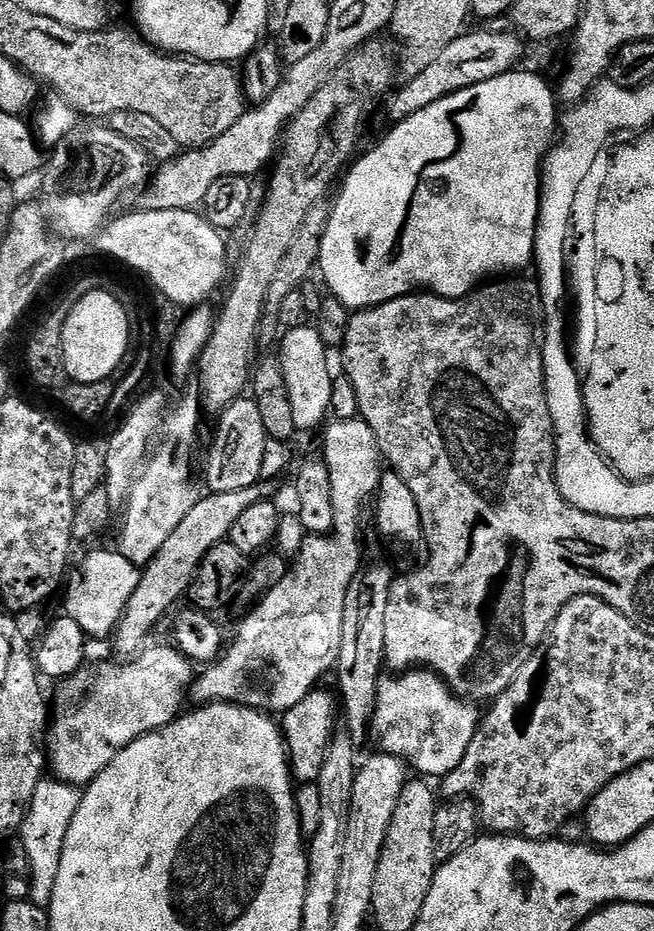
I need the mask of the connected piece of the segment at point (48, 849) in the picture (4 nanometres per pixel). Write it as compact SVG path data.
M55 778L41 779L31 800L27 818L19 830L19 843L26 850L29 859L30 893L28 896L38 907L47 909L52 902L58 870L63 867L65 838L70 835L70 822L80 805L81 795L81 791L75 785L62 783Z

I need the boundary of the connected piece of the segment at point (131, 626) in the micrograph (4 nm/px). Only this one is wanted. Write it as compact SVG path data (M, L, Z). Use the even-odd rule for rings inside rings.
M261 482L254 486L246 486L246 490L208 492L197 499L186 518L178 523L174 532L162 543L162 548L154 554L153 560L142 568L141 582L131 595L130 602L126 603L125 612L114 633L116 648L121 652L121 657L131 658L141 651L146 644L144 639L155 630L156 623L168 611L171 613L179 600L183 601L187 597L188 587L202 558L206 558L206 554L214 546L228 540L236 519L245 510L250 510L250 506L263 500L272 500L273 496L271 486L267 482Z

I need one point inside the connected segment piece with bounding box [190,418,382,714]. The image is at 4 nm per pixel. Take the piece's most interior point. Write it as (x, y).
(294, 637)

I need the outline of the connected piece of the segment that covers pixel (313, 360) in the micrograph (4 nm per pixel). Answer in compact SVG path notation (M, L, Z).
M316 327L290 328L283 333L279 341L278 355L282 375L286 378L286 390L290 394L290 407L294 413L294 426L297 433L312 432L316 427L319 429L330 416L334 371L332 372L331 366L328 365L329 348L322 342Z

